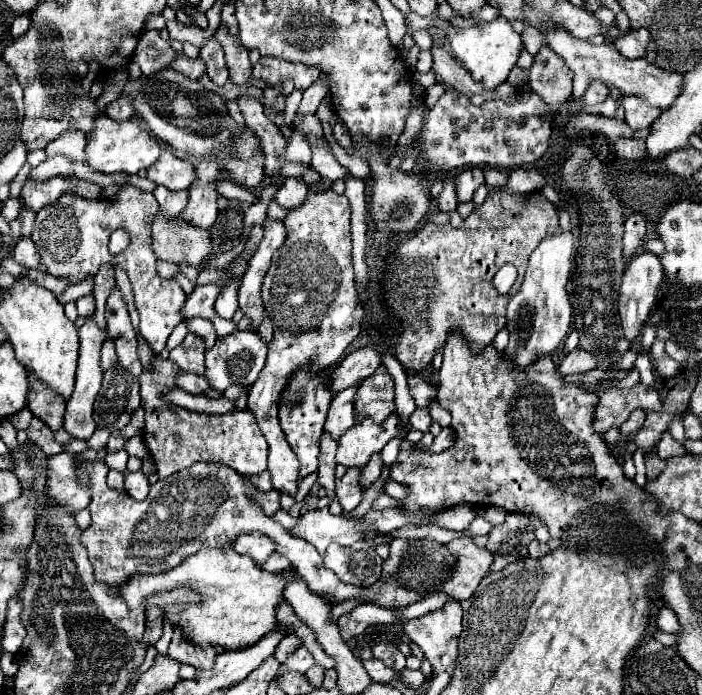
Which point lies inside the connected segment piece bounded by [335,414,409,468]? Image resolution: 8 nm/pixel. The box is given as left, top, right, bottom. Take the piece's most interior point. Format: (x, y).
(355, 447)

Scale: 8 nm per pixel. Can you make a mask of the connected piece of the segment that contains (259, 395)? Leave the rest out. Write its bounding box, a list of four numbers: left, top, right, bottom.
[247,190,365,496]

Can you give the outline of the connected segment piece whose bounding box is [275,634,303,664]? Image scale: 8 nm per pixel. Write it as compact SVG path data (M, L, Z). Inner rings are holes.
M291 634L291 636L285 636L281 642L279 642L279 646L277 646L277 650L275 650L275 658L283 664L285 660L287 660L287 656L291 654L291 652L295 652L299 646L301 646L303 642L295 636L295 634Z

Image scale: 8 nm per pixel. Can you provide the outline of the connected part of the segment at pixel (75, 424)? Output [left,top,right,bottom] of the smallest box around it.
[65,316,105,440]

